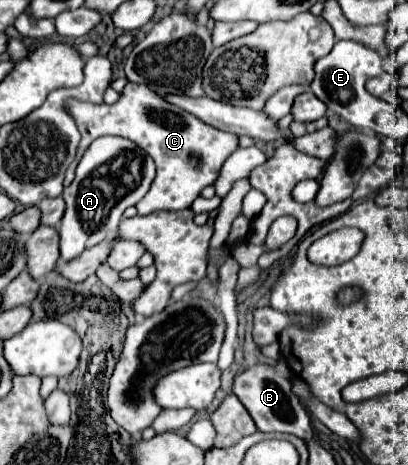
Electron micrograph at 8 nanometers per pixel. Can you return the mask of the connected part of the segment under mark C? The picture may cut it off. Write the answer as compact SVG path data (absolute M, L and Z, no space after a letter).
M127 83L125 89L121 91L117 103L113 103L113 105L105 105L105 103L69 105L69 111L73 113L83 137L77 147L75 161L65 171L65 185L71 185L77 161L83 157L85 149L97 137L103 137L103 135L125 137L125 139L133 141L135 145L139 145L143 151L147 151L149 157L157 165L157 175L153 179L151 189L137 203L139 215L149 215L155 211L189 209L191 203L199 197L201 189L205 189L207 185L213 185L217 181L225 159L239 147L237 135L219 131L219 129L199 121L191 113L185 113L183 109L169 105L157 93L153 93L145 85L137 85L137 83Z

